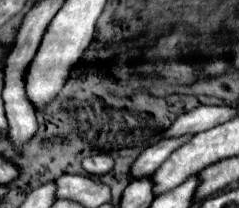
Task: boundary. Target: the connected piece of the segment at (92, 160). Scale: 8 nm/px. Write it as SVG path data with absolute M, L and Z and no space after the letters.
M98 154L98 156L90 156L82 160L82 168L90 174L90 176L104 176L114 168L114 160L108 154Z

